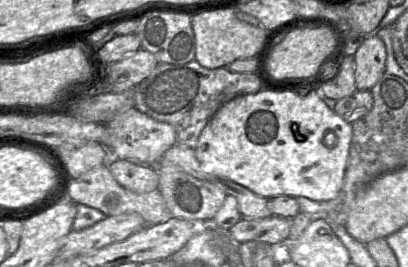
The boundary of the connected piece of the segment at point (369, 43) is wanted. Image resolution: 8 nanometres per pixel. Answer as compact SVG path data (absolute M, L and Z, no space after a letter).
M371 34L364 38L353 57L356 89L370 91L385 73L385 44L376 34Z

